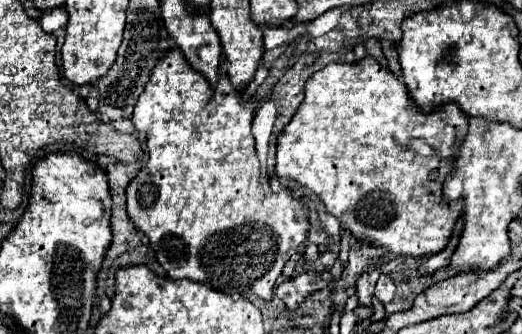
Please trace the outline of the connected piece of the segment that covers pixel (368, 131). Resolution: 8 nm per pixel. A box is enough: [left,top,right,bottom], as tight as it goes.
[276,57,468,255]

